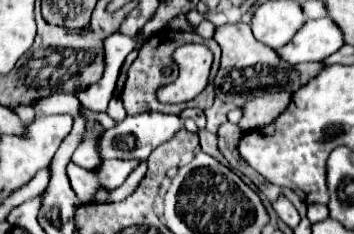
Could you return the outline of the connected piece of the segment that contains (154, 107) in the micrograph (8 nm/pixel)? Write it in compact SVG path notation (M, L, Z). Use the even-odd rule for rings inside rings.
M162 30L162 32L158 32L158 34L154 34L154 36L150 36L146 42L144 42L144 46L140 48L140 52L138 52L138 58L132 62L132 66L128 68L128 76L126 76L126 84L124 84L124 88L122 88L122 102L124 102L124 108L126 108L126 112L132 116L132 114L140 114L140 112L148 112L157 111L166 114L174 114L177 115L182 112L186 108L197 107L202 108L202 110L206 110L208 106L212 106L212 102L215 99L214 92L214 77L217 75L221 58L221 49L217 42L213 39L204 39L200 38L200 36L194 36L194 34L186 34L186 32L174 32L174 30ZM190 42L202 42L206 48L209 48L213 53L214 60L210 70L210 79L206 88L192 101L190 104L174 104L174 105L164 105L159 104L157 100L157 89L161 85L168 84L176 79L178 76L178 67L173 62L172 54L178 46L182 46L182 44L190 44ZM162 66L168 66L172 68L172 73L168 76L162 76L160 72L160 68Z

